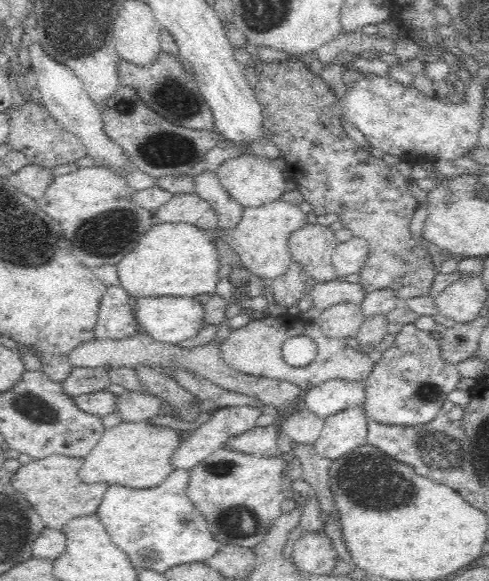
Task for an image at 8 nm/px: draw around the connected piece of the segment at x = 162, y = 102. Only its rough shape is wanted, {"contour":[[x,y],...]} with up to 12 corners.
{"contour":[[177,55],[117,76],[173,125],[214,130],[212,111]]}

